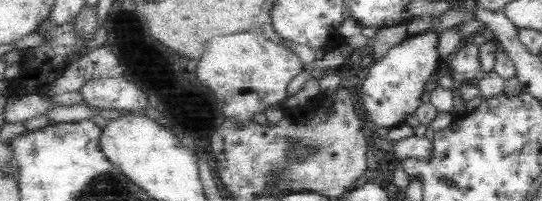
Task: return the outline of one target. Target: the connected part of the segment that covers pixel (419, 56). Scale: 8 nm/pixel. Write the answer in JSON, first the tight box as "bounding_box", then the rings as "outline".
{"bounding_box":[361,28,439,130],"outline":[[[429,28],[421,35],[409,37],[402,44],[390,49],[381,60],[372,60],[365,67],[361,102],[373,124],[389,130],[406,128],[403,120],[419,110],[419,106],[423,104],[421,96],[427,93],[431,76],[439,70],[438,40],[439,33]]]}

